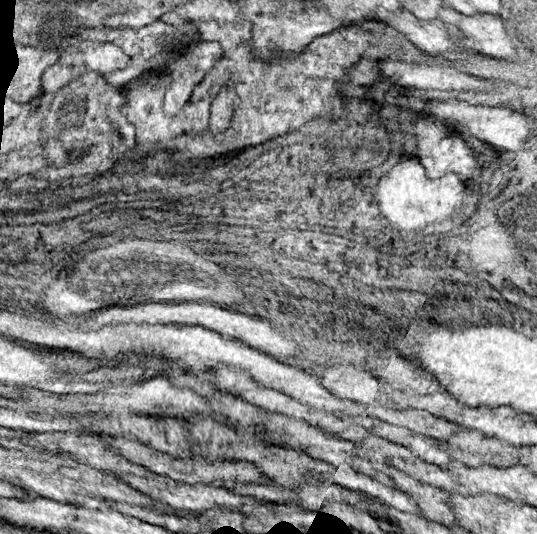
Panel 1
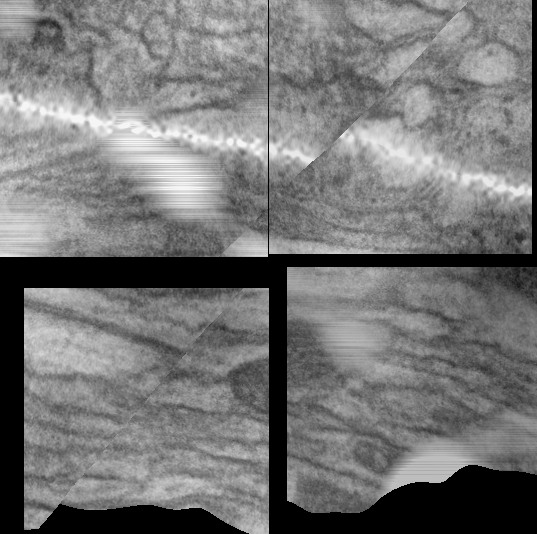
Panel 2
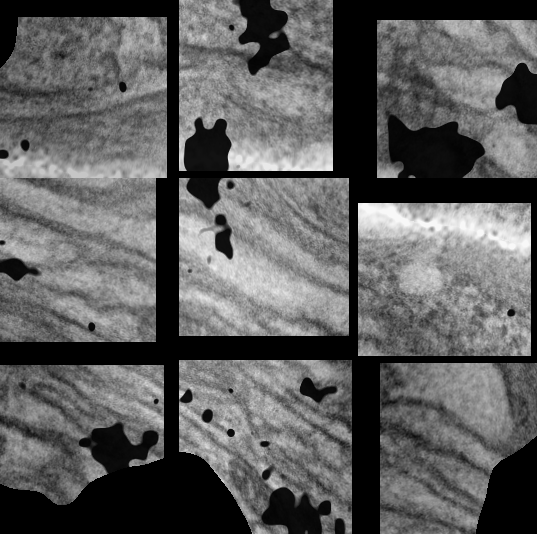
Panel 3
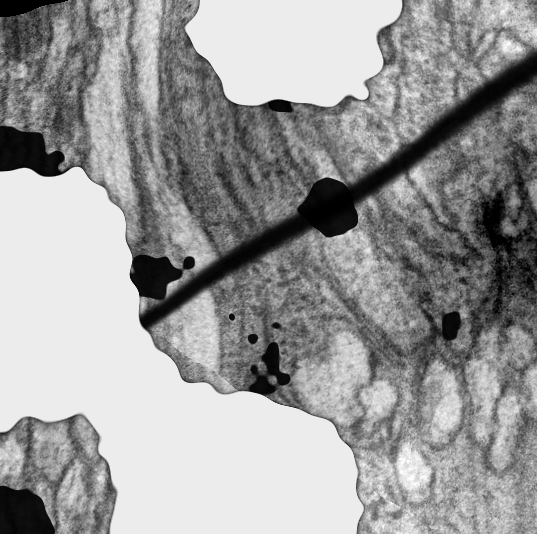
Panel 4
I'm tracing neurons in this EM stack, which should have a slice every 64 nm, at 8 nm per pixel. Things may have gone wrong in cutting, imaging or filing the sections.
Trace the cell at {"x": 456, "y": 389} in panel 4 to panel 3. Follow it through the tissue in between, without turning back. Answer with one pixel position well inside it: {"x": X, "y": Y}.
{"x": 485, "y": 88}

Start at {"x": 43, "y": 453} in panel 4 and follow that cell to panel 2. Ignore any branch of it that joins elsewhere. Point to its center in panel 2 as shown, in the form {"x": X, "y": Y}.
{"x": 411, "y": 408}

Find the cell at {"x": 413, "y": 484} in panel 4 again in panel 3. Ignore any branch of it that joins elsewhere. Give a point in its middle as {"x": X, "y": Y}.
{"x": 513, "y": 146}

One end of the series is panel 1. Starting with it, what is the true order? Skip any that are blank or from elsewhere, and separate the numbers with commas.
1, 3, 2, 4

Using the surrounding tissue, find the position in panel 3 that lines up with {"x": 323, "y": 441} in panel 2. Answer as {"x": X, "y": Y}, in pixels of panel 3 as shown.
{"x": 210, "y": 452}

